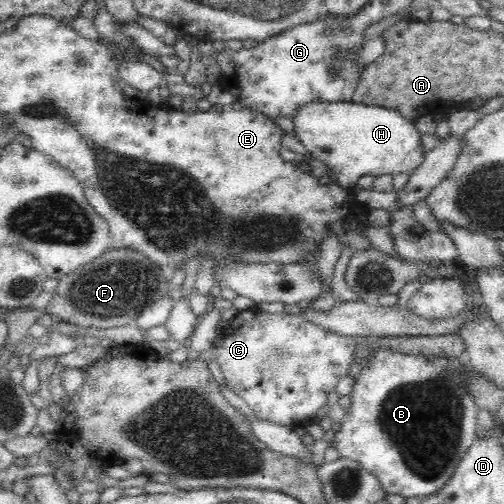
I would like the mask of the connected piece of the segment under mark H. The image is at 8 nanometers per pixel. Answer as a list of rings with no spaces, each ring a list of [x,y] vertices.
[[[311,102],[293,116],[295,135],[318,166],[330,170],[341,187],[353,187],[358,178],[414,173],[423,163],[421,136],[414,120],[397,110],[357,102]]]

